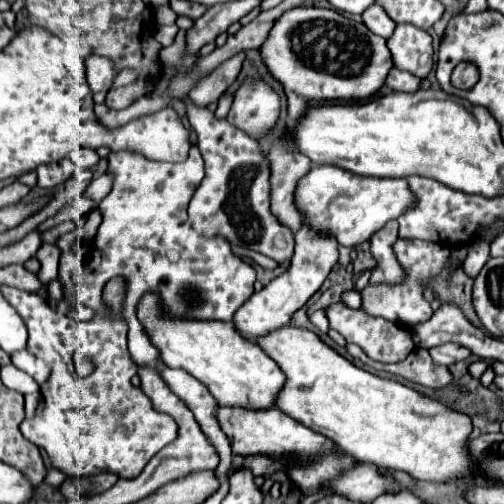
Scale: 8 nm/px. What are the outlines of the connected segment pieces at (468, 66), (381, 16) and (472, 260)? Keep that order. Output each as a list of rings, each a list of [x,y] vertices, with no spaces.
[[[459,63],[453,71],[453,85],[457,89],[471,89],[477,81],[477,69],[473,63]]]
[[[371,5],[367,11],[363,11],[363,23],[375,33],[375,35],[381,35],[381,37],[389,37],[395,29],[395,21],[389,19],[389,15],[383,11],[383,7],[379,5]]]
[[[473,241],[467,261],[463,263],[463,271],[475,277],[481,271],[481,267],[487,263],[487,259],[489,259],[489,245],[485,241]]]

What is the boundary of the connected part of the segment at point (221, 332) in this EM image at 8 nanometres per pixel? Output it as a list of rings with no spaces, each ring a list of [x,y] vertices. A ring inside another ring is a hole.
[[[147,293],[139,303],[139,319],[155,347],[159,347],[161,359],[169,367],[185,369],[189,375],[207,385],[221,407],[247,407],[261,411],[277,407],[275,399],[287,377],[257,343],[243,339],[231,323],[167,319],[161,311],[159,299],[151,293]]]

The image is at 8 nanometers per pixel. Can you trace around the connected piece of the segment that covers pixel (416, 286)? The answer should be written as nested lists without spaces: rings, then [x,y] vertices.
[[[399,239],[393,249],[395,249],[395,255],[397,255],[397,261],[401,263],[401,267],[405,271],[403,283],[397,283],[395,287],[391,287],[387,283],[381,283],[381,285],[369,283],[365,289],[359,291],[361,293],[361,311],[367,311],[367,315],[385,317],[385,319],[395,321],[395,323],[413,323],[413,325],[423,323],[433,315],[431,305],[423,297],[423,291],[437,275],[441,275],[443,267],[447,265],[449,247],[445,243]]]

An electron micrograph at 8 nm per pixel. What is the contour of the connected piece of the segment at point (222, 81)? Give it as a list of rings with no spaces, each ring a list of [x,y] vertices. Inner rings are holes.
[[[237,53],[229,61],[225,61],[223,65],[209,71],[205,77],[201,77],[195,83],[195,87],[189,91],[191,101],[201,107],[207,107],[209,103],[217,101],[219,95],[237,79],[243,59],[245,59],[245,53]]]

